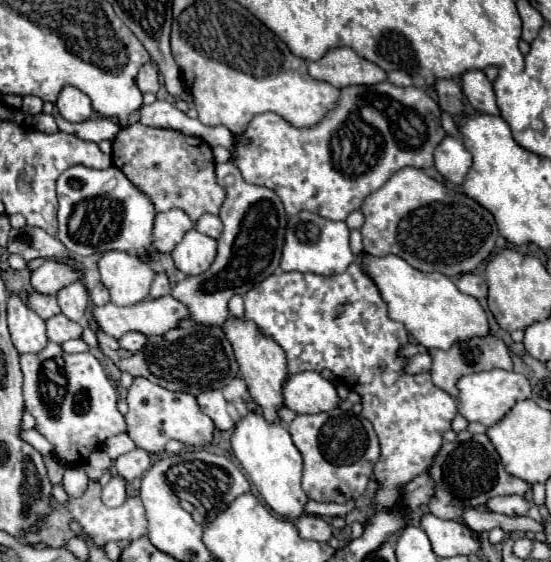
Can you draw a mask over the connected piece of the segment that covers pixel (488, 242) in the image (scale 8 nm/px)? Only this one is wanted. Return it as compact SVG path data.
M401 168L393 174L385 186L365 198L361 212L365 216L365 224L361 228L363 250L371 256L387 256L395 254L409 262L413 268L421 272L439 272L449 278L457 278L465 272L473 272L481 262L489 258L495 248L495 240L499 236L493 214L483 208L477 200L449 190L445 184L427 176L419 168Z

